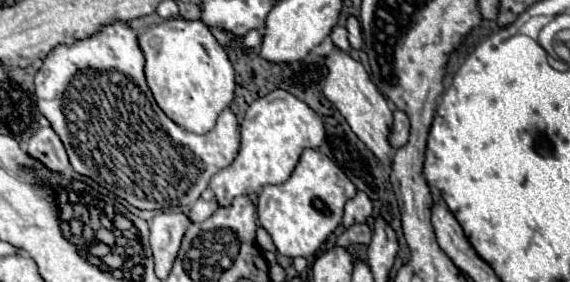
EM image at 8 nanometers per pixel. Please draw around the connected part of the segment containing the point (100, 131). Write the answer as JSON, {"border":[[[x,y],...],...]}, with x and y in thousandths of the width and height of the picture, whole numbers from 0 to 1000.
{"border":[[[191,85],[153,142],[132,149],[128,163],[100,163],[86,184],[61,270],[65,376],[89,433],[89,454],[104,475],[132,610],[156,624],[247,745],[335,730],[367,660],[374,617],[409,574],[419,532],[416,418],[405,390],[391,390],[377,454],[356,482],[318,454],[275,376],[254,291],[251,227],[254,213],[240,156],[240,121],[223,85]]]}

